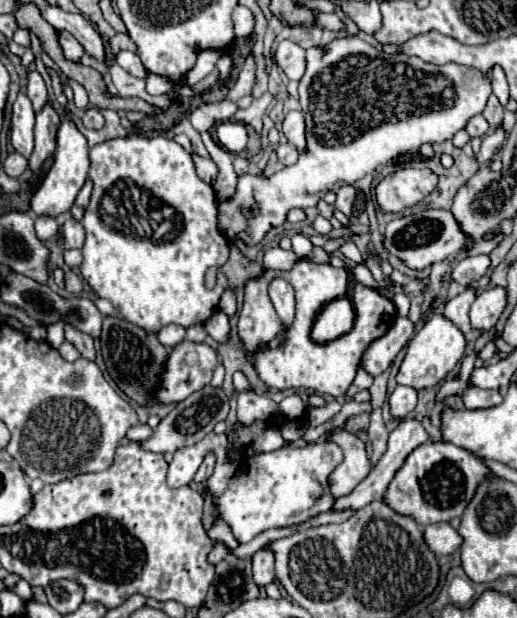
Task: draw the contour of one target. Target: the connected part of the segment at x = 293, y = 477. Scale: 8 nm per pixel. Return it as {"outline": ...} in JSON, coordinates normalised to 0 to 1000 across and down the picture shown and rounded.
{"outline":[[[406,701],[379,720],[344,727],[325,756],[325,785],[364,785],[391,752],[391,743],[410,733],[418,739],[418,752],[398,788],[418,804],[418,830],[445,846],[460,879],[480,879],[487,869],[526,853],[584,846],[603,833],[634,827],[646,814],[631,782],[642,759],[662,746],[662,727],[646,714],[607,717],[592,727],[538,727],[491,739],[472,730],[449,730],[441,739],[437,720],[437,704]]]}

